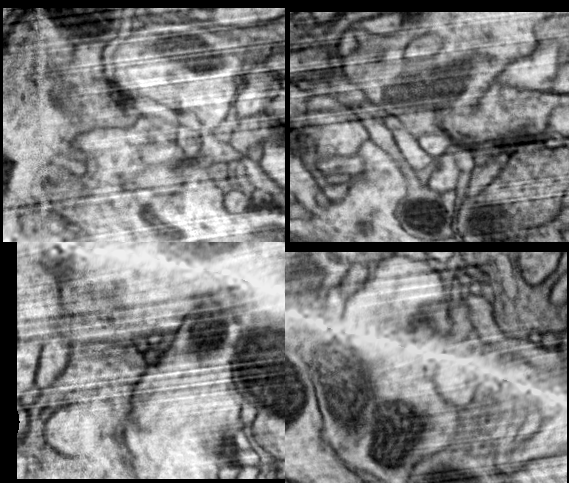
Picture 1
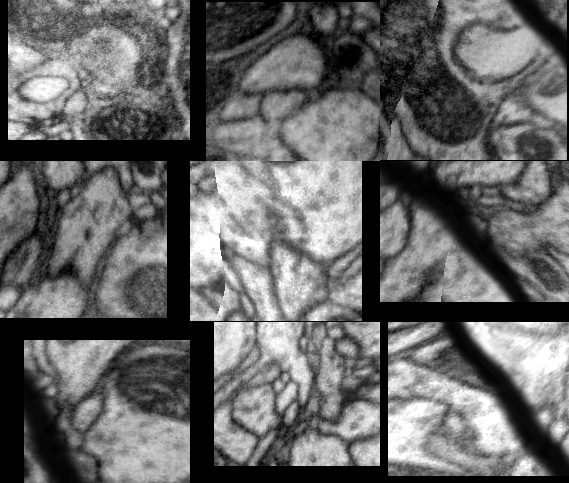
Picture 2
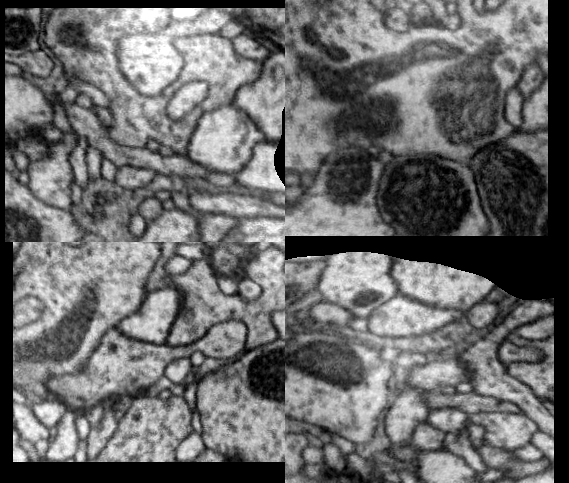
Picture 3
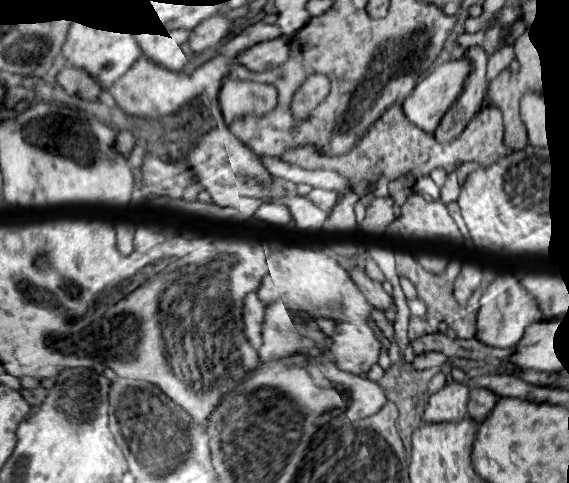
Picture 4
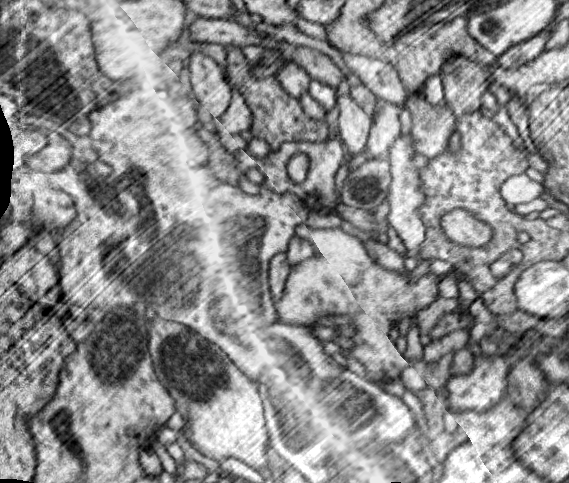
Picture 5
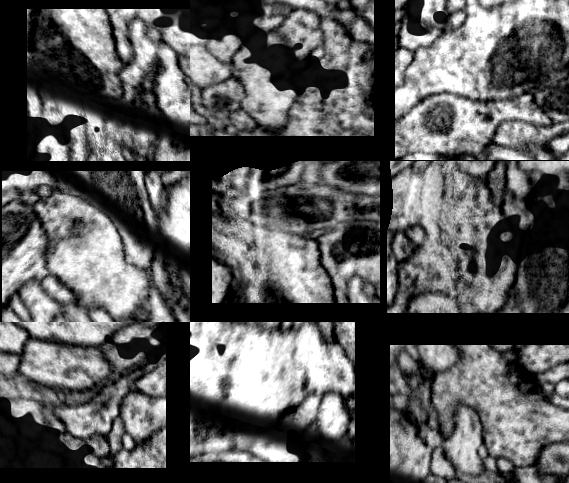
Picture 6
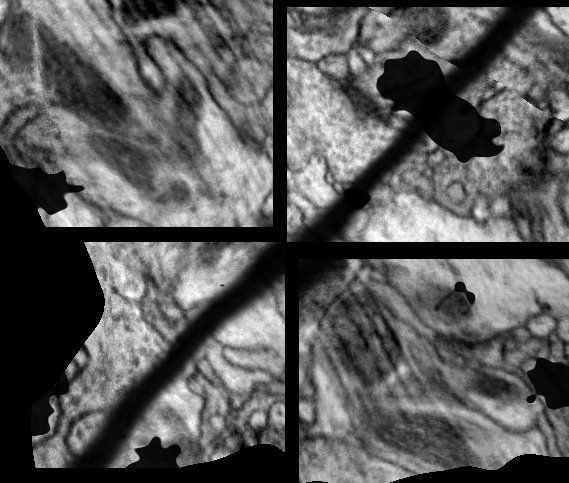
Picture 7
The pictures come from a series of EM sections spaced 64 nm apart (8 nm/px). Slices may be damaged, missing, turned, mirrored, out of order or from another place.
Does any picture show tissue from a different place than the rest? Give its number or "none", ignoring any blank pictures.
2

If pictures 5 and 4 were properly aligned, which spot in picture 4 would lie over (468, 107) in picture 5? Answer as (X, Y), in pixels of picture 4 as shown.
(410, 190)

